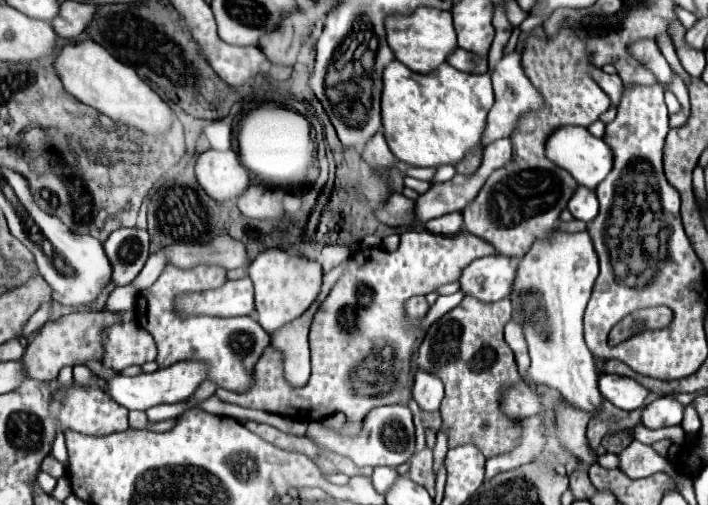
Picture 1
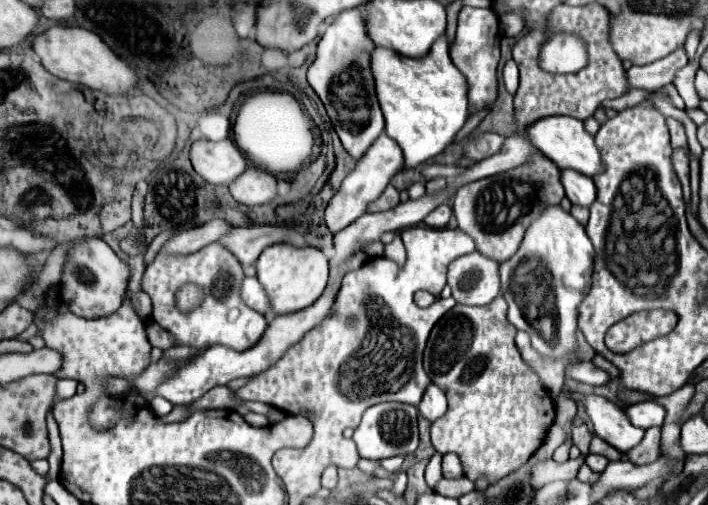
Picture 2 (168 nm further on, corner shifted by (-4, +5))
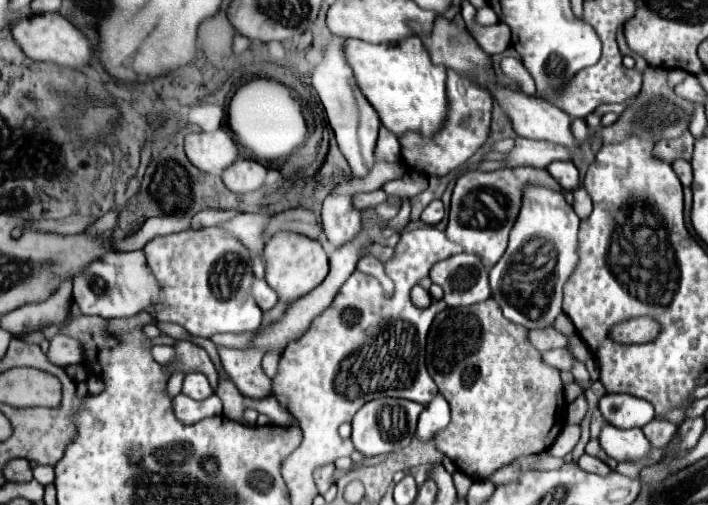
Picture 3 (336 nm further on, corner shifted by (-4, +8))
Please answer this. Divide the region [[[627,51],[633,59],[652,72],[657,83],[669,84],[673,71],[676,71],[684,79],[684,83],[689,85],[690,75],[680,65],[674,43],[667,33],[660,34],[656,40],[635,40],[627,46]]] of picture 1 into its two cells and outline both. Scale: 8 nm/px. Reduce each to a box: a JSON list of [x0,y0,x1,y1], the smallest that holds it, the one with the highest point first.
[[657,33,690,85],[627,38,673,85]]

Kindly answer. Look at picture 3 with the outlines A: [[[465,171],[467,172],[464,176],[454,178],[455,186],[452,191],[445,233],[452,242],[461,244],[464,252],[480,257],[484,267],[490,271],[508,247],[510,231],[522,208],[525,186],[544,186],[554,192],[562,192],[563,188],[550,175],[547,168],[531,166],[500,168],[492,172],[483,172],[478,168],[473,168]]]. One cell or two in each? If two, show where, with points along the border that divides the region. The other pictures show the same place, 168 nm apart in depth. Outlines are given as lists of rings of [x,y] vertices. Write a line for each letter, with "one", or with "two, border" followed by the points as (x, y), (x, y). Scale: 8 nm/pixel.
A: one

